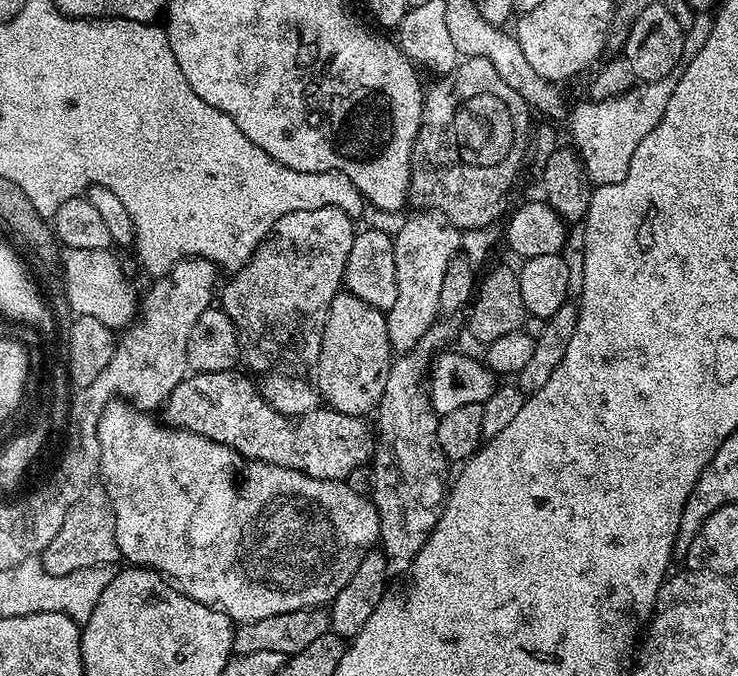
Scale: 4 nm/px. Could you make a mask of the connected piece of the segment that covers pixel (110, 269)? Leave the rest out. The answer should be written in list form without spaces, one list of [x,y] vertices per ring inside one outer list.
[[[67,249],[62,256],[64,292],[73,313],[98,318],[107,328],[124,330],[137,319],[138,296],[132,293],[133,281],[124,276],[115,255],[108,250]]]

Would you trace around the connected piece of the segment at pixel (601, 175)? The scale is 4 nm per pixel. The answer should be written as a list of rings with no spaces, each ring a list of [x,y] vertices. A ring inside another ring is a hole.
[[[684,65],[675,67],[666,78],[645,81],[633,85],[622,95],[612,99],[586,100],[571,109],[573,145],[578,151],[588,179],[597,187],[606,184],[620,184],[626,178],[630,160],[638,143],[661,121],[674,89],[685,73]]]

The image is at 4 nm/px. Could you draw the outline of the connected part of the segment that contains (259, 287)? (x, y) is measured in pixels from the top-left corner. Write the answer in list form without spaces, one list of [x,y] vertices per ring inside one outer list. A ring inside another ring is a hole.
[[[332,205],[325,208],[293,208],[290,214],[278,218],[248,263],[235,269],[233,276],[236,277],[225,286],[224,293],[223,288],[219,293],[219,303],[236,327],[243,363],[248,363],[253,373],[267,374],[283,370],[296,374],[304,370],[300,368],[311,369],[318,362],[330,302],[334,302],[342,290],[346,258],[350,258],[350,246],[354,246],[358,231],[348,214],[345,209]]]

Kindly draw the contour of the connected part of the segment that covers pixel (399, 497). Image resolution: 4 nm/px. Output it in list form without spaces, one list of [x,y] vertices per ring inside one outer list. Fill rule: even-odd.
[[[437,322],[430,326],[430,330],[426,330],[426,334],[422,334],[422,338],[418,338],[418,346],[414,346],[411,352],[397,355],[392,361],[392,369],[386,378],[386,390],[382,394],[380,405],[376,407],[374,413],[374,451],[370,465],[374,470],[376,485],[372,490],[370,499],[380,515],[379,543],[382,545],[384,555],[393,561],[411,561],[412,557],[418,554],[418,550],[422,550],[422,546],[438,522],[446,493],[450,488],[450,475],[448,476],[450,461],[438,442],[440,417],[432,409],[426,381],[430,375],[434,357],[445,351],[451,345],[448,343],[455,336],[456,328],[454,325]]]

